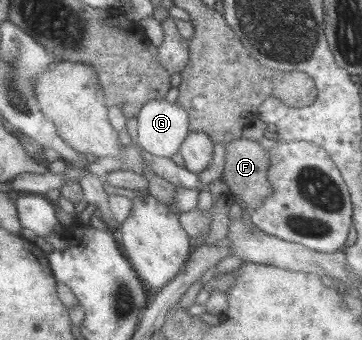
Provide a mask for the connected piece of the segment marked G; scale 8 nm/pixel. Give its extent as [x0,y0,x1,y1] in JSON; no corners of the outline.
[135,100,189,159]

